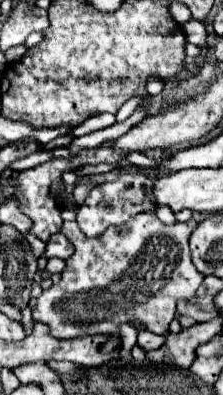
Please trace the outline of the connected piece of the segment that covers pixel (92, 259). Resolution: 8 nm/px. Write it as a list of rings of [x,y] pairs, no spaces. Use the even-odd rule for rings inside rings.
[[[143,212],[133,216],[123,226],[111,226],[99,238],[87,238],[77,222],[65,222],[61,234],[75,246],[75,254],[67,258],[67,266],[63,270],[63,278],[51,288],[43,290],[37,298],[37,306],[33,310],[33,320],[43,322],[51,328],[55,338],[79,338],[85,334],[109,334],[109,342],[101,346],[103,352],[111,352],[119,342],[119,326],[129,322],[133,316],[143,320],[147,330],[155,334],[169,332],[169,322],[175,318],[177,300],[191,300],[197,288],[203,282],[203,274],[199,274],[191,262],[189,254],[189,236],[195,230],[197,222],[175,222],[171,226],[163,224],[155,212]]]

